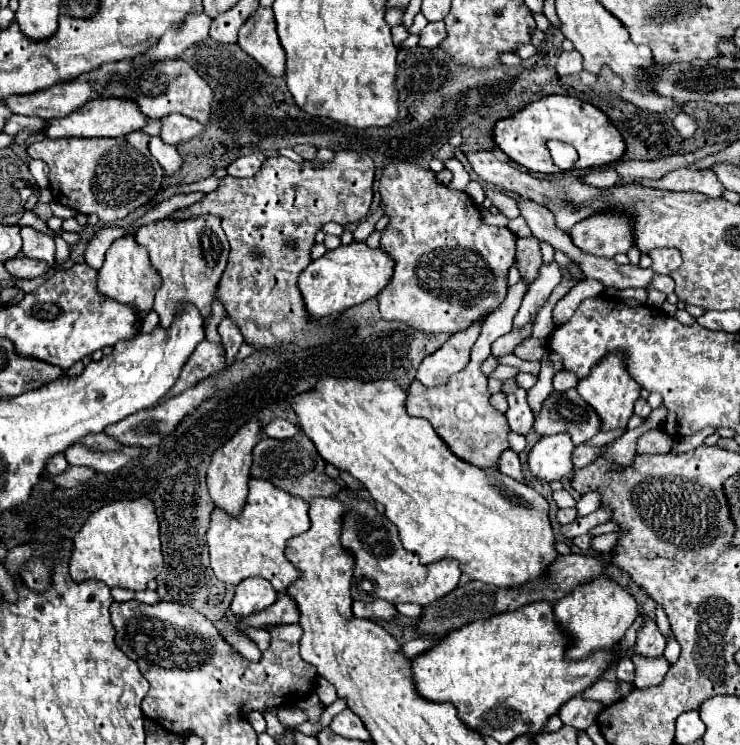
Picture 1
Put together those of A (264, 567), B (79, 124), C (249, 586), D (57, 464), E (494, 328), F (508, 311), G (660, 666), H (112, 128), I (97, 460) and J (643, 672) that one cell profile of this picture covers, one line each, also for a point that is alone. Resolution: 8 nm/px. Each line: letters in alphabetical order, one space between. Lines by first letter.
A
B H
C
D
E F
G J
I

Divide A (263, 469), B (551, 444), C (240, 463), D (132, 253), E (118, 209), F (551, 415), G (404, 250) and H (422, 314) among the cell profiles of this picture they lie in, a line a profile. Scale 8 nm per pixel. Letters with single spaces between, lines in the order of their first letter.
A
B
C
D
E
F
G H

